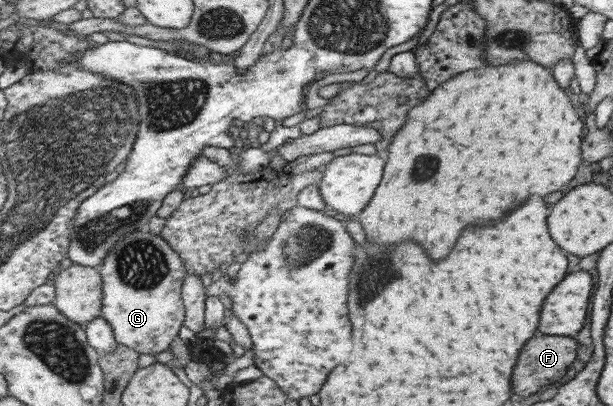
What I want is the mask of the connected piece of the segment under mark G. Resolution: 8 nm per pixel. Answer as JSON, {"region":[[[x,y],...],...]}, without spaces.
{"region":[[[136,230],[120,240],[106,260],[97,267],[104,284],[103,316],[112,325],[116,340],[130,349],[134,348],[140,354],[160,354],[170,350],[172,342],[180,334],[182,324],[185,324],[187,308],[182,298],[182,286],[188,271],[181,254],[170,246],[169,242],[159,235],[151,234],[146,230]]]}

